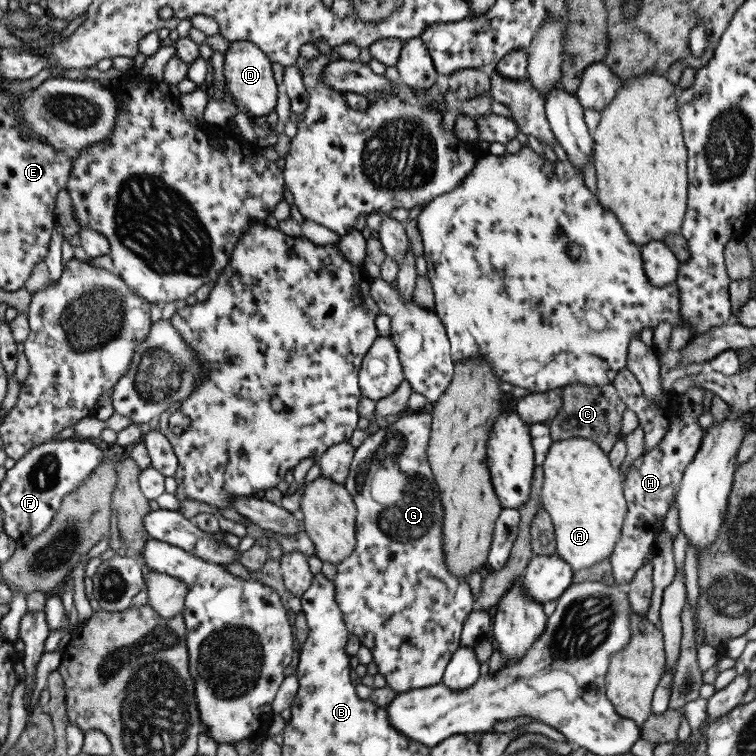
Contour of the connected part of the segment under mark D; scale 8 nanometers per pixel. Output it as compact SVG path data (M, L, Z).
M230 42L224 62L224 79L228 92L238 103L244 106L249 116L257 120L272 119L272 112L276 108L279 86L274 79L272 60L252 42Z

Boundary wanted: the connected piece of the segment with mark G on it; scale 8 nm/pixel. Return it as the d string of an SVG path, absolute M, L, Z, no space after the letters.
M428 409L411 412L406 411L400 414L400 419L394 424L389 424L382 428L378 433L366 438L360 447L354 453L352 463L349 467L347 480L343 484L346 490L353 495L356 505L356 549L348 558L345 558L337 565L336 572L333 574L336 594L334 598L340 611L347 629L350 634L358 636L360 644L370 650L373 661L376 663L379 674L386 679L387 686L397 693L403 693L417 688L434 686L442 683L443 675L452 654L458 650L460 644L460 633L466 616L474 611L474 597L468 581L464 577L456 577L454 574L447 574L446 563L444 563L443 550L443 529L442 520L444 518L444 507L438 485L435 482L434 474L428 463L427 447L429 446L429 437L431 434L432 416Z

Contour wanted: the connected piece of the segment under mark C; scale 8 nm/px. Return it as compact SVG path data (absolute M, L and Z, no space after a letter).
M574 383L561 388L561 408L558 415L548 422L551 440L562 441L568 438L586 438L592 440L600 449L608 455L614 448L615 443L622 437L621 422L623 414L627 410L627 404L620 399L620 395L613 383L604 385L587 385Z

